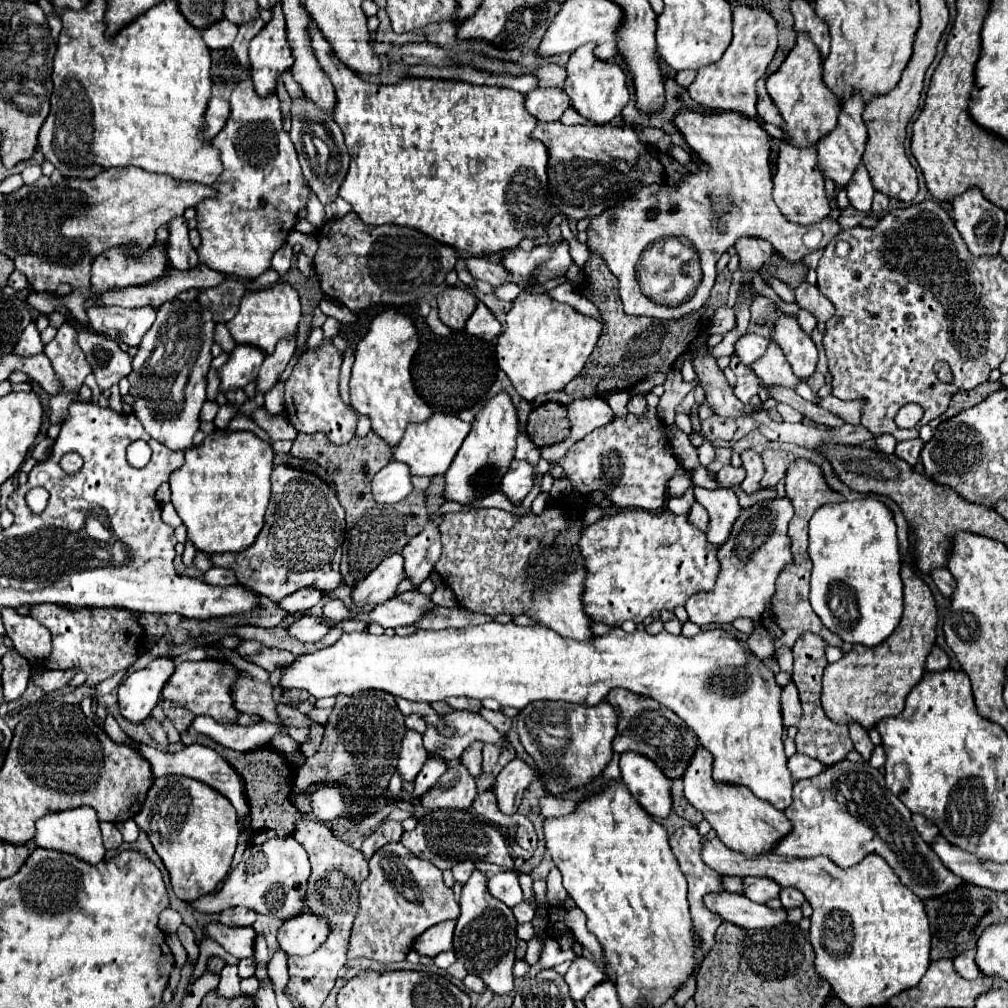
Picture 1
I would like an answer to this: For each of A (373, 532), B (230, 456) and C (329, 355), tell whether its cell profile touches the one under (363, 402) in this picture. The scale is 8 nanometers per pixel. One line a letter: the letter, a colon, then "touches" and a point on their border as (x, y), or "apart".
A: touches (382, 440)
B: apart
C: touches (354, 410)

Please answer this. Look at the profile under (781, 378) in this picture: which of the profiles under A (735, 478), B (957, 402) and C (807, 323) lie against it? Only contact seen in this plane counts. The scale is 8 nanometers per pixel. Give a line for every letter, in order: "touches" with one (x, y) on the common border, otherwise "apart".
A: apart
B: apart
C: apart

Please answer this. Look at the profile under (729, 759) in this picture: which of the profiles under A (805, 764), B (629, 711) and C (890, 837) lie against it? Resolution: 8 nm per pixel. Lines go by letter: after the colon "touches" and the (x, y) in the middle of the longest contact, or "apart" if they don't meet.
A: touches (789, 770)
B: touches (660, 704)
C: touches (791, 797)

